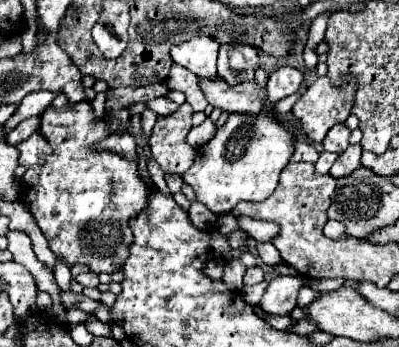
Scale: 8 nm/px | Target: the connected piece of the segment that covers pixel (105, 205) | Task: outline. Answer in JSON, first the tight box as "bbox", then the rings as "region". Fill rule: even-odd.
{"bbox":[22,94,148,272],"region":[[[58,94],[52,104],[46,108],[46,112],[40,116],[40,134],[50,142],[52,156],[42,166],[30,166],[26,174],[22,176],[22,194],[24,204],[34,214],[36,224],[42,228],[44,236],[48,238],[50,250],[64,258],[68,266],[74,264],[88,264],[92,272],[116,272],[122,268],[126,260],[128,246],[132,242],[132,236],[128,236],[128,220],[134,218],[148,200],[148,188],[138,172],[138,162],[128,160],[126,156],[120,156],[116,152],[108,150],[96,150],[94,146],[110,136],[110,124],[104,118],[96,118],[90,102],[82,100],[78,104],[72,104],[64,94]],[[88,228],[102,228],[100,232],[90,232]]]}

